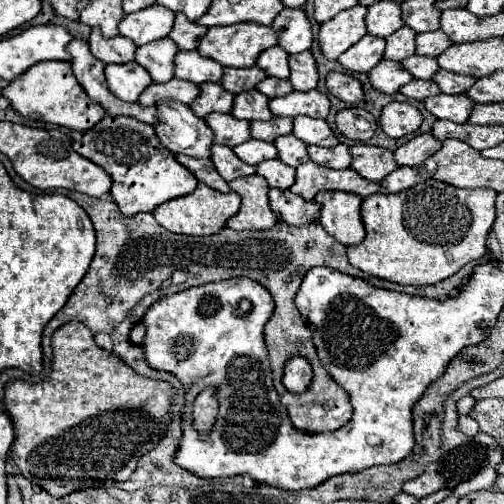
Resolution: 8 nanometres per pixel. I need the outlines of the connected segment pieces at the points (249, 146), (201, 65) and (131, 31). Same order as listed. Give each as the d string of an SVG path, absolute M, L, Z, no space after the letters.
M249 139L237 147L233 147L235 155L249 165L257 165L265 159L275 159L277 157L277 149L273 147L273 143L267 141L259 141L259 139Z
M179 51L175 55L175 77L177 79L187 79L195 85L205 83L205 81L221 81L223 67L199 55L197 51Z
M151 5L137 13L125 15L119 23L119 33L129 37L137 47L147 45L151 41L167 37L169 29L173 27L173 19L175 19L173 11L161 5Z

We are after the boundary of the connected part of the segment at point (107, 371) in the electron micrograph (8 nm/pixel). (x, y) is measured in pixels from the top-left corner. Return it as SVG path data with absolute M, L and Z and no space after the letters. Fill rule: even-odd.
M69 321L53 333L53 371L43 383L11 381L5 385L5 409L13 413L17 431L13 459L21 473L53 497L65 497L77 489L99 487L105 481L127 481L139 457L165 437L171 421L175 391L167 381L133 373L117 355L101 349L93 333L79 321Z

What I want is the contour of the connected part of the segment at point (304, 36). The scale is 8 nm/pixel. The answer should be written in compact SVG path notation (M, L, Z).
M283 9L275 17L271 29L279 37L279 47L283 47L289 55L307 51L313 45L311 23L303 9Z

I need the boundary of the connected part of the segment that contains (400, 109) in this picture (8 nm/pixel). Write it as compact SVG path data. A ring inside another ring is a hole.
M397 101L385 105L381 119L379 119L383 133L393 139L415 133L419 129L421 121L423 121L423 117L421 117L419 109L415 109L409 103L397 103Z

